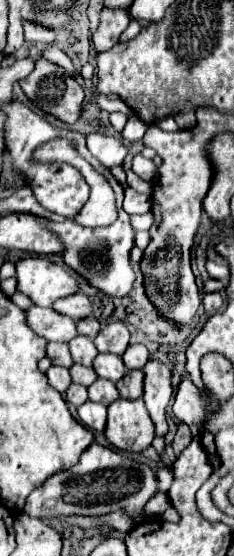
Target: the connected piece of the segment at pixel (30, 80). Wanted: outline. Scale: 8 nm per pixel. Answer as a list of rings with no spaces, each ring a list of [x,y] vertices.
[[[38,59],[36,69],[20,79],[28,99],[44,113],[56,115],[64,123],[76,123],[82,115],[84,89],[60,65]]]

